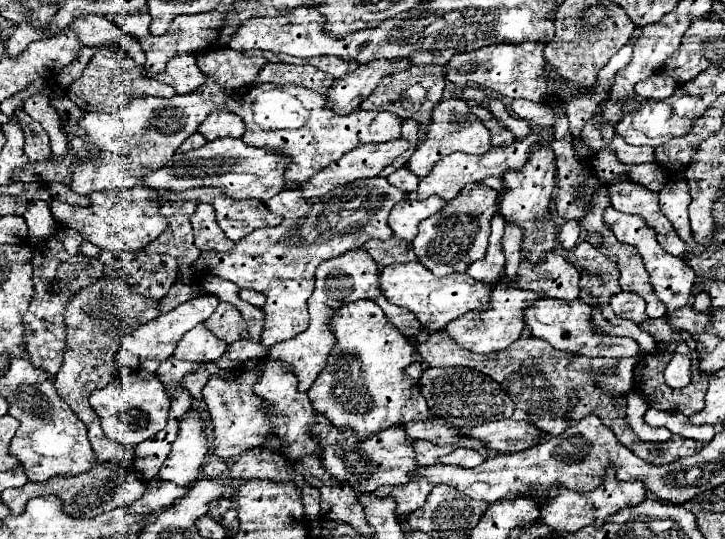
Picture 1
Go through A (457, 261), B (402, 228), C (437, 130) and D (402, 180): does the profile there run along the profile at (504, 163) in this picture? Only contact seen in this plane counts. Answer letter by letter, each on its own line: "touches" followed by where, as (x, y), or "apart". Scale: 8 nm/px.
A: touches (461, 191)
B: touches (430, 196)
C: touches (451, 153)
D: touches (417, 186)

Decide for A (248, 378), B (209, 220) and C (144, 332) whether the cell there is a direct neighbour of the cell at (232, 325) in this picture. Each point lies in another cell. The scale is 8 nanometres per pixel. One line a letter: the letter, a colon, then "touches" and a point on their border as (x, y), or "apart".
A: apart
B: apart
C: touches (212, 312)

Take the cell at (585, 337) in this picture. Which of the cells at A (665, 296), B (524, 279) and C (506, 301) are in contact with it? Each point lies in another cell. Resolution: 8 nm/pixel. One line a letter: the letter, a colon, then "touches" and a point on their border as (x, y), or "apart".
A: apart
B: touches (563, 299)
C: touches (525, 310)

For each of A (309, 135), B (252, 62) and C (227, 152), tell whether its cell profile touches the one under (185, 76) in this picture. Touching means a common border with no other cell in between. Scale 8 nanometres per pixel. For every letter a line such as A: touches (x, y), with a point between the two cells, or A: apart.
A: touches (193, 89)
B: touches (198, 67)
C: apart

